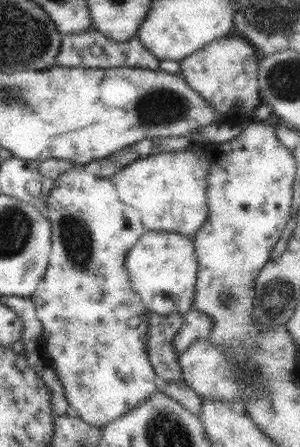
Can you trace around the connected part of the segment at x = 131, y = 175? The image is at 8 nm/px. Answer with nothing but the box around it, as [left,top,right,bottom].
[111,147,210,237]

